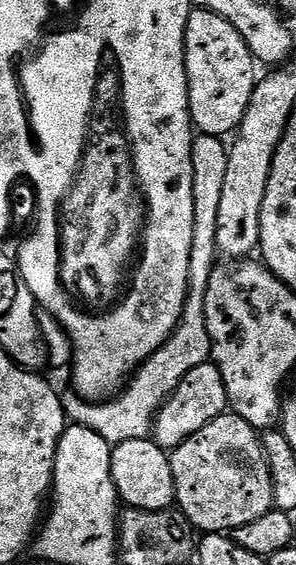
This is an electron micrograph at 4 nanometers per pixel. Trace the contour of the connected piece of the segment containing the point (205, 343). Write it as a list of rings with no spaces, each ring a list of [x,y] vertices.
[[[196,135],[192,139],[193,146],[193,246],[189,250],[189,282],[187,283],[187,297],[179,325],[171,331],[171,336],[154,352],[145,363],[135,369],[133,375],[126,381],[125,387],[114,397],[102,402],[88,402],[74,390],[64,391],[63,410],[66,419],[71,424],[80,424],[96,434],[101,434],[105,442],[117,445],[121,442],[145,440],[152,435],[155,426],[155,415],[159,408],[177,390],[177,386],[197,366],[211,360],[211,339],[209,326],[205,326],[205,290],[209,286],[209,278],[217,263],[217,213],[221,206],[221,190],[225,183],[225,169],[229,166],[228,145],[220,137]]]

